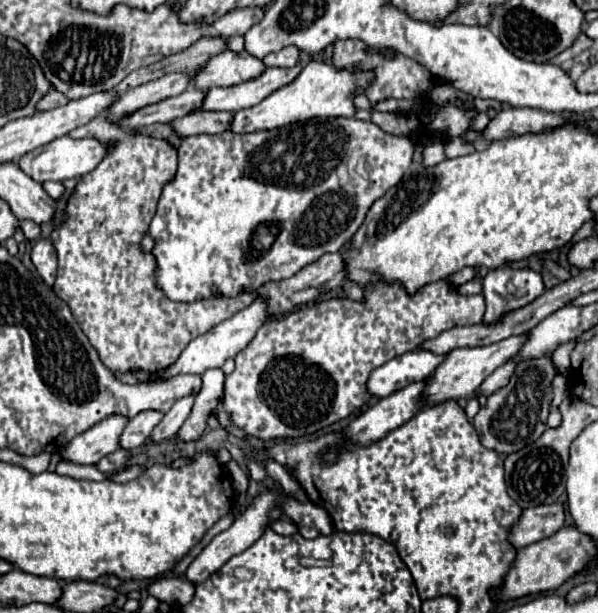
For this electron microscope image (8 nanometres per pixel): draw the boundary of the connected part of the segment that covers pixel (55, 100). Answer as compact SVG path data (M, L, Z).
M51 89L39 103L37 103L37 111L47 111L47 109L55 109L55 107L61 107L61 105L67 105L69 103L69 99L63 95L63 93L59 93L59 91L55 91L55 89Z

